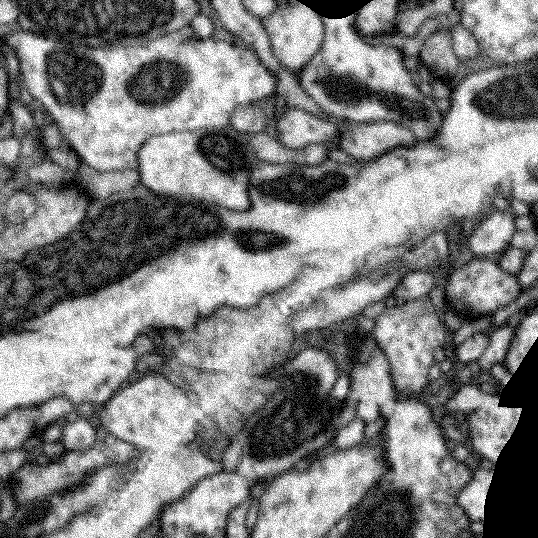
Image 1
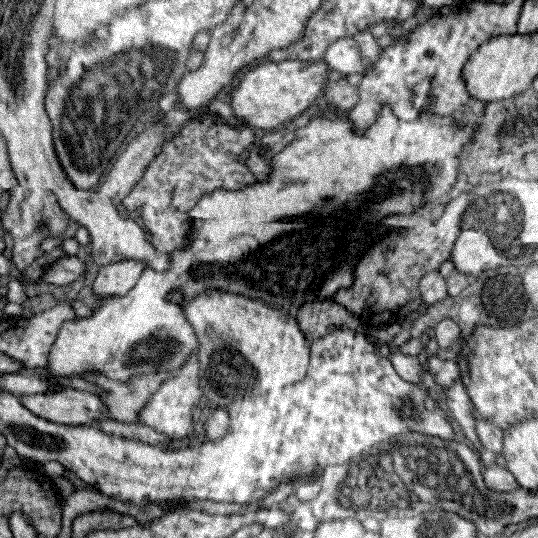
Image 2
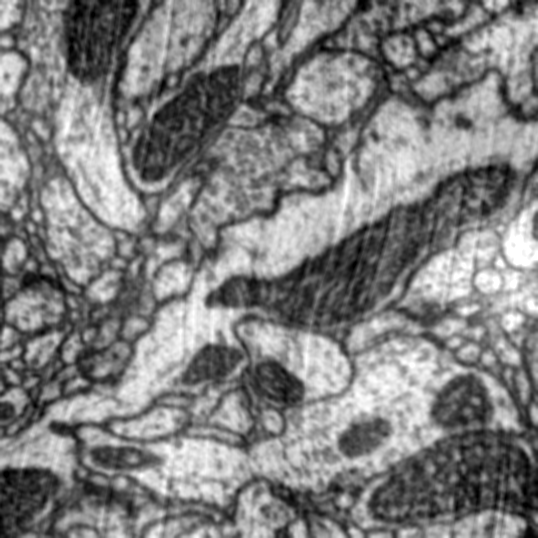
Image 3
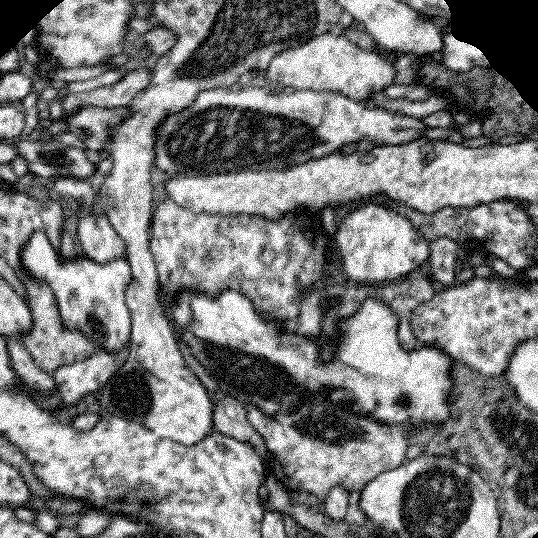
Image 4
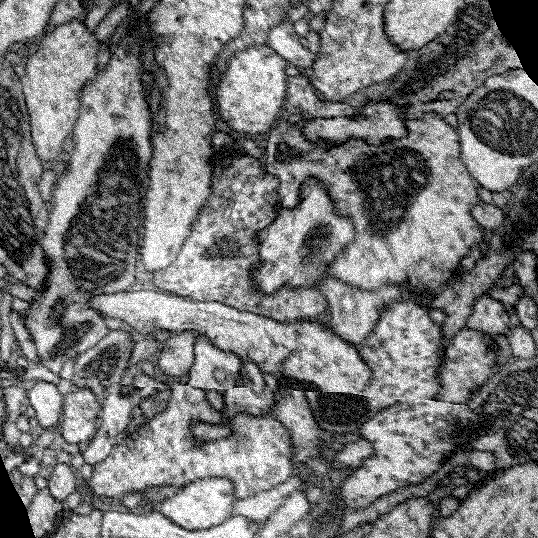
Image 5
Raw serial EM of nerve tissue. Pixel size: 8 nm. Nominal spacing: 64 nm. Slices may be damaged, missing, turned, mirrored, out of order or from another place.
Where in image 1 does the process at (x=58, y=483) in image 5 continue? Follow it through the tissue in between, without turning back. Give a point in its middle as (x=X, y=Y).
(x=511, y=261)

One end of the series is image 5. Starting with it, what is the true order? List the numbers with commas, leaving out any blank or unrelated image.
5, 4, 2, 3, 1

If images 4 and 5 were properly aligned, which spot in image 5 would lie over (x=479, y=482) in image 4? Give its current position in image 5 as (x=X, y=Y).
(x=496, y=77)

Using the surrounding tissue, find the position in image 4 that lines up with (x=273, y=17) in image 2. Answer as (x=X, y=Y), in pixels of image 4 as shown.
(x=422, y=177)

